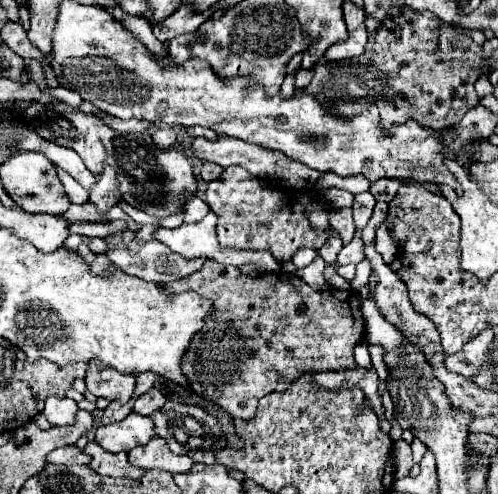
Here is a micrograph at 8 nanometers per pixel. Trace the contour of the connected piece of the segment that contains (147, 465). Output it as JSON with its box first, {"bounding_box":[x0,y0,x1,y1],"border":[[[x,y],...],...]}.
{"bounding_box":[130,437,194,473],"border":[[[156,437],[144,447],[134,447],[130,453],[130,463],[142,469],[162,469],[168,473],[188,473],[194,459],[186,455],[174,455],[162,437]]]}

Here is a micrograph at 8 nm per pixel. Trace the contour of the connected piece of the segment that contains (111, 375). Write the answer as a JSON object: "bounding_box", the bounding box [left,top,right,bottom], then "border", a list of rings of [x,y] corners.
{"bounding_box":[84,365,136,405],"border":[[[88,365],[84,383],[94,397],[104,397],[124,405],[134,393],[136,377],[114,373],[114,369],[98,369],[98,365]]]}

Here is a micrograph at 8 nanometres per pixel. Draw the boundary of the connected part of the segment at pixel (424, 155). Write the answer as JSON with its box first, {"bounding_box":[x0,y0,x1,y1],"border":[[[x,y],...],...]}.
{"bounding_box":[50,1,482,195],"border":[[[62,1],[56,29],[54,29],[54,51],[50,55],[52,69],[60,81],[62,87],[78,91],[84,101],[90,101],[98,107],[102,107],[106,113],[118,117],[118,119],[146,119],[146,121],[160,121],[162,125],[202,125],[210,127],[220,135],[226,137],[238,137],[246,143],[262,145],[264,149],[274,149],[284,153],[286,157],[316,169],[320,173],[336,173],[336,175],[364,175],[372,183],[378,179],[414,179],[420,183],[444,183],[450,185],[458,195],[462,190],[455,177],[446,167],[446,159],[457,161],[462,167],[470,167],[474,163],[474,147],[476,153],[480,149],[482,139],[474,139],[470,143],[464,143],[459,152],[453,153],[446,145],[446,137],[450,135],[446,129],[434,131],[430,127],[424,127],[416,121],[406,121],[402,125],[392,125],[390,129],[380,127],[378,109],[370,105],[370,109],[364,109],[352,119],[342,119],[330,111],[326,111],[316,97],[310,93],[302,93],[298,89],[290,99],[282,97],[280,93],[270,97],[264,93],[262,83],[254,83],[250,77],[232,77],[222,79],[214,73],[214,69],[200,59],[190,59],[186,63],[174,63],[170,57],[158,59],[154,57],[146,45],[134,37],[124,25],[106,9],[96,5],[82,5],[76,1]]]}

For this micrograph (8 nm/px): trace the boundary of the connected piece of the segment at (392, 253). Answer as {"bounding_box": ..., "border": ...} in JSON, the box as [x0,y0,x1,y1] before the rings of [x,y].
{"bounding_box":[376,223,398,259],"border":[[[386,223],[378,229],[378,233],[376,233],[376,251],[386,259],[386,257],[396,257],[396,253],[398,253],[398,249],[396,249],[396,245],[394,245],[394,241],[392,241],[392,237],[390,237],[390,231],[386,229]]]}

